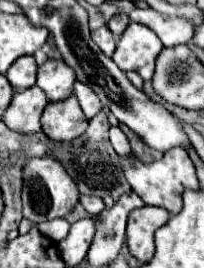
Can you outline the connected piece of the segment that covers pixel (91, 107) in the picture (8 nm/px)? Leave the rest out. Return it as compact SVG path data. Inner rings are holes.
M76 82L74 84L74 96L80 100L80 106L86 114L86 118L92 118L98 110L100 110L100 100L98 96L92 92L92 88L88 88L86 84L82 82Z

